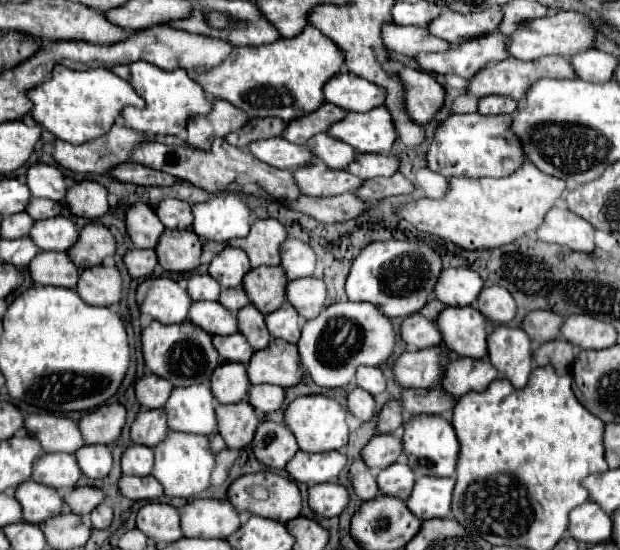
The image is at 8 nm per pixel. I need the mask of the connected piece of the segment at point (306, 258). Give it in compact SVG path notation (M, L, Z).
M286 238L280 246L280 266L284 268L288 280L312 276L316 266L316 254L306 242Z

